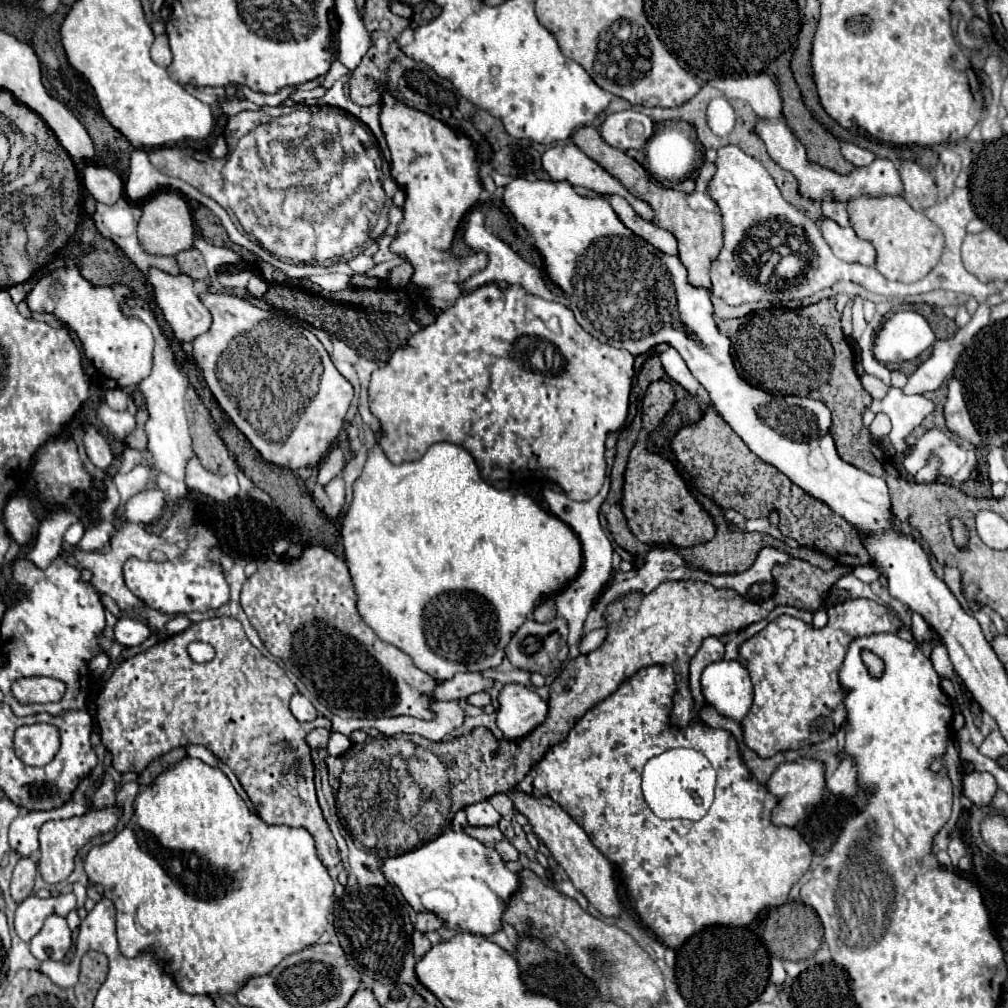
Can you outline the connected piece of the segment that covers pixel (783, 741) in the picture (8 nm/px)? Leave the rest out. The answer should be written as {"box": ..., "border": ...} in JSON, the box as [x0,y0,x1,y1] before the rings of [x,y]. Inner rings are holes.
{"box":[740,599,900,757],"border":[[[848,599],[827,609],[827,615],[827,625],[820,629],[805,624],[800,619],[782,615],[770,621],[760,633],[750,637],[740,647],[740,663],[748,669],[754,683],[754,703],[748,711],[748,719],[742,719],[744,741],[760,757],[772,757],[776,753],[812,745],[834,735],[846,719],[842,689],[838,683],[838,669],[842,665],[850,639],[856,639],[858,635],[872,635],[874,631],[898,631],[900,627],[900,619],[888,607],[878,605],[870,599]]]}

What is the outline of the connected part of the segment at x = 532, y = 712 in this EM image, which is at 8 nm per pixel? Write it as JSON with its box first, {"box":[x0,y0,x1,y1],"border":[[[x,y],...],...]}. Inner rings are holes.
{"box":[498,683,548,741],"border":[[[506,683],[498,695],[498,703],[498,727],[512,741],[528,735],[548,713],[546,701],[520,683]]]}

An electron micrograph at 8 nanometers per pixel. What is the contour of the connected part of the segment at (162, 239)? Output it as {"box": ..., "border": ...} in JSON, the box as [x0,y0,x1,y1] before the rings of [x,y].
{"box":[138,191,194,255],"border":[[[160,191],[142,203],[142,217],[138,221],[138,239],[142,249],[152,255],[176,255],[194,243],[194,221],[190,207],[182,195],[174,191]]]}

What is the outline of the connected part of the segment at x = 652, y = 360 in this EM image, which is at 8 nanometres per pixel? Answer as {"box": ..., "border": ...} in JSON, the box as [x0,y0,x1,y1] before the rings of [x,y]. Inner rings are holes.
{"box":[638,355,664,383],"border":[[[652,355],[652,357],[648,357],[648,361],[642,365],[638,383],[650,383],[650,381],[654,381],[654,379],[662,379],[662,377],[664,377],[662,365],[660,365],[658,357],[656,357],[656,355]]]}

